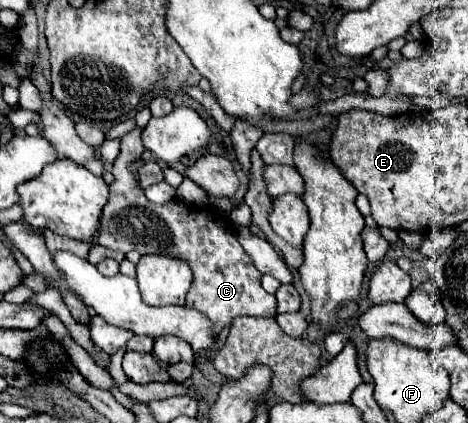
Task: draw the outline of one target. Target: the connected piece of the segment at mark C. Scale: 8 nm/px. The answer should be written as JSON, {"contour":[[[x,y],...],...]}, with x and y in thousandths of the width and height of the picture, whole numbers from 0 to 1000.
{"contour":[[[288,303],[259,326],[259,359],[241,383],[246,430],[233,435],[233,478],[212,515],[203,577],[259,596],[293,591],[297,600],[365,600],[370,610],[391,610],[412,643],[400,723],[434,738],[455,761],[464,790],[481,771],[494,771],[502,747],[588,747],[592,709],[583,695],[562,686],[562,648],[545,634],[541,615],[502,563],[502,548],[481,511],[395,482],[382,468],[370,468],[348,487],[310,468],[293,426],[293,397],[284,397],[306,355],[301,303]]]}

